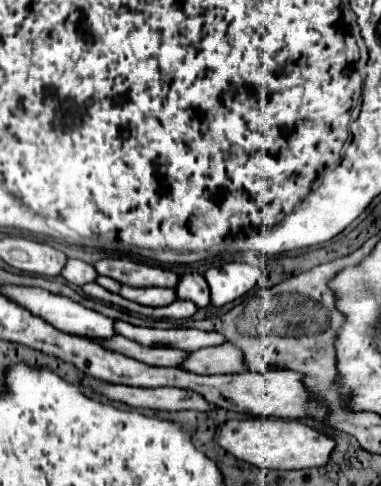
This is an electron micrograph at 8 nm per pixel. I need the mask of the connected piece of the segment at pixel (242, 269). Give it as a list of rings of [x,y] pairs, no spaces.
[[[228,262],[222,266],[212,266],[204,274],[210,286],[210,300],[214,306],[224,306],[250,292],[256,286],[258,276],[258,270],[246,262]]]

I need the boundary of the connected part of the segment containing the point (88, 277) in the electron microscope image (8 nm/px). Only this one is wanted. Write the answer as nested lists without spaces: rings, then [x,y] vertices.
[[[68,260],[66,266],[62,268],[60,276],[70,282],[70,284],[76,284],[76,286],[82,286],[82,284],[88,284],[88,282],[94,282],[96,280],[96,270],[92,264],[86,264],[82,260]]]

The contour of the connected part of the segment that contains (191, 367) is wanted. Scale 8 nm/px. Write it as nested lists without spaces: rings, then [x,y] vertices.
[[[226,342],[220,346],[200,348],[190,354],[188,362],[182,366],[188,372],[194,374],[236,374],[236,372],[248,372],[248,366],[244,362],[244,356],[238,346]]]

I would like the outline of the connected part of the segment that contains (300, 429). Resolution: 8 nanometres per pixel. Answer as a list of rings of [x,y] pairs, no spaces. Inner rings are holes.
[[[248,418],[248,420],[230,420],[220,426],[218,444],[232,452],[236,458],[256,464],[260,468],[280,468],[280,470],[304,470],[304,468],[322,468],[330,462],[330,454],[336,448],[336,442],[318,430],[302,424],[300,420],[276,420],[276,418]]]

